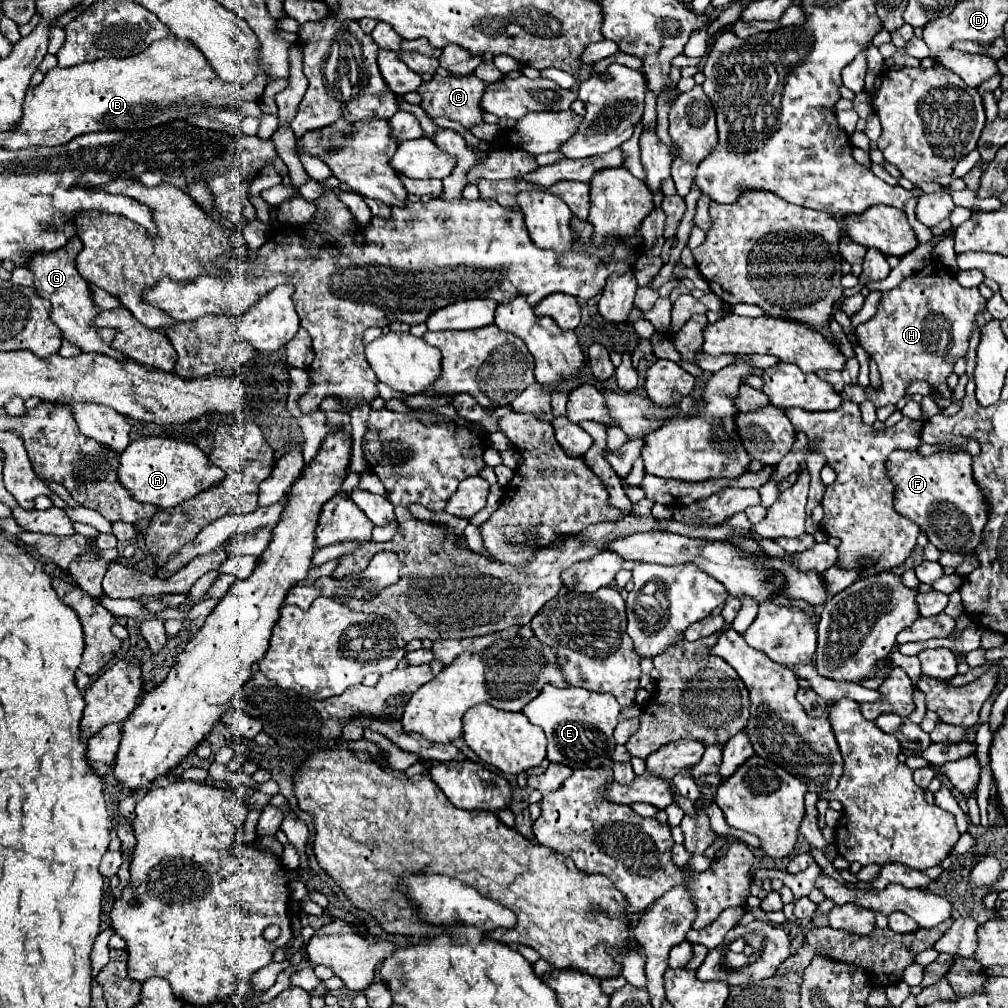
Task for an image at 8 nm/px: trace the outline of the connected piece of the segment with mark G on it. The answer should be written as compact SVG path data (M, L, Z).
M73 239L67 247L63 247L63 251L53 251L51 255L35 255L35 259L31 259L31 263L27 263L27 267L35 273L35 289L39 291L39 295L43 295L45 299L51 301L51 305L53 305L51 319L61 329L61 333L67 341L71 341L73 345L77 345L81 351L87 351L87 353L101 353L101 355L109 355L117 361L129 361L125 355L121 355L121 351L111 347L115 333L117 333L115 329L91 325L95 321L95 317L99 315L99 309L93 303L93 293L89 289L89 283L79 275L79 271L75 267L75 259L81 253L81 249L83 249L81 239Z

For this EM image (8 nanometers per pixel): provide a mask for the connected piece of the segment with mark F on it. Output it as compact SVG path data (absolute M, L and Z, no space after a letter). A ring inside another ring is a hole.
M893 451L887 459L887 477L895 485L895 509L919 523L921 531L939 551L971 553L987 523L987 503L973 481L967 451L935 451L929 457L913 451Z

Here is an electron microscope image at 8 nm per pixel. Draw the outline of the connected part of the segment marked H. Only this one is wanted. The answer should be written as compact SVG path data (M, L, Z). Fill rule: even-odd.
M939 263L939 269L935 265L929 265L921 271L917 271L915 275L907 277L903 285L885 291L881 305L875 313L875 317L871 317L867 323L861 323L855 329L855 335L859 339L859 345L877 361L879 365L879 375L881 375L881 385L875 389L871 385L863 387L859 383L855 385L847 385L845 387L845 397L849 401L855 403L863 403L863 401L871 401L875 407L883 407L889 403L899 403L905 395L911 383L915 381L927 381L927 383L943 383L943 387L947 387L945 379L947 375L953 371L953 365L957 359L965 357L967 349L969 349L969 337L971 333L977 329L977 313L985 309L985 299L981 297L977 287L965 289L961 287L953 273L949 273L945 269L945 265Z

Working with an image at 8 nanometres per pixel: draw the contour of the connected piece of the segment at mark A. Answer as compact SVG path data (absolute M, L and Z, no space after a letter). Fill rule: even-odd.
M141 437L131 441L119 457L119 481L141 503L155 503L163 509L175 507L185 499L209 489L223 479L223 469L215 467L197 447L173 437Z

